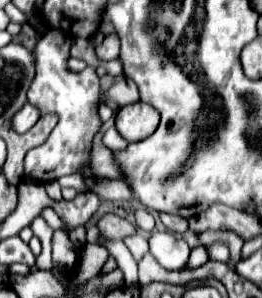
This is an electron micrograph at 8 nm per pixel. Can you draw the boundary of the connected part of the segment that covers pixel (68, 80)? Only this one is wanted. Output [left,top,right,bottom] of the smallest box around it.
[25,32,101,182]

